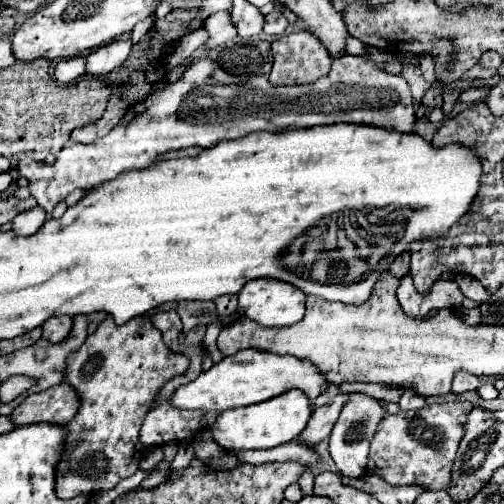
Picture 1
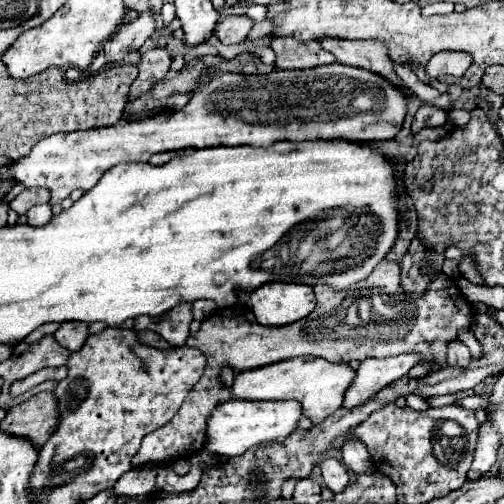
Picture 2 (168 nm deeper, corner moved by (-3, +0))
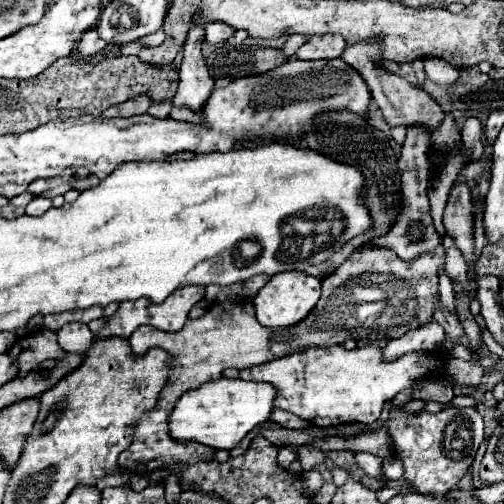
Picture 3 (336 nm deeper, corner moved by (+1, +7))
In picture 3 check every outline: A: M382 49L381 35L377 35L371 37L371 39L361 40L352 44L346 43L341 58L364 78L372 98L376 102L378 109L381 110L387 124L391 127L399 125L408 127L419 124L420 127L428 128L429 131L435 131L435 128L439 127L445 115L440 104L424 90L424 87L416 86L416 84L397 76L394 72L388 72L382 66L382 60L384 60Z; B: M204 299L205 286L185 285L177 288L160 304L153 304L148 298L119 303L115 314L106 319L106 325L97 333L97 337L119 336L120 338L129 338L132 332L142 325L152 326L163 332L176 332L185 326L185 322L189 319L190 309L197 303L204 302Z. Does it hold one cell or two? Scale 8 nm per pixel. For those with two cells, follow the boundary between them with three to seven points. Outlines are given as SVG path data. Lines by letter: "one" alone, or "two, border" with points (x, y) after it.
A: one
B: one

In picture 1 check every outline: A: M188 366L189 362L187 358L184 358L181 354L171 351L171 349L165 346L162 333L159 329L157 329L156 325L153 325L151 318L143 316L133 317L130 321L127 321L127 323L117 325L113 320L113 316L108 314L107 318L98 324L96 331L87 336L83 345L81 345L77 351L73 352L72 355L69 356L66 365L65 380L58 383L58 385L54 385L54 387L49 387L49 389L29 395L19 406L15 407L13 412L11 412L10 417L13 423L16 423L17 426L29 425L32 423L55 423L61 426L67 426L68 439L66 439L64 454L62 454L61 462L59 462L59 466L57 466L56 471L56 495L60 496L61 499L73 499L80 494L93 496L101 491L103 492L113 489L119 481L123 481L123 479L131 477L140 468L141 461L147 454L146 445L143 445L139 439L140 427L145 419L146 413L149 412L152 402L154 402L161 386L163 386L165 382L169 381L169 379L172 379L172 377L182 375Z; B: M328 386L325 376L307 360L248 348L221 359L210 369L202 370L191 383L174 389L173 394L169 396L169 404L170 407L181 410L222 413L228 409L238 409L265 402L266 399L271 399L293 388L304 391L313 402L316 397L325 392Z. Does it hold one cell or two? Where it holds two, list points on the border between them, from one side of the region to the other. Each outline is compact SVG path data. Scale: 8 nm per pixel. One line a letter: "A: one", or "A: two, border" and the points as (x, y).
A: two, border (65, 380), (75, 389), (79, 397), (78, 409), (67, 425)
B: one

